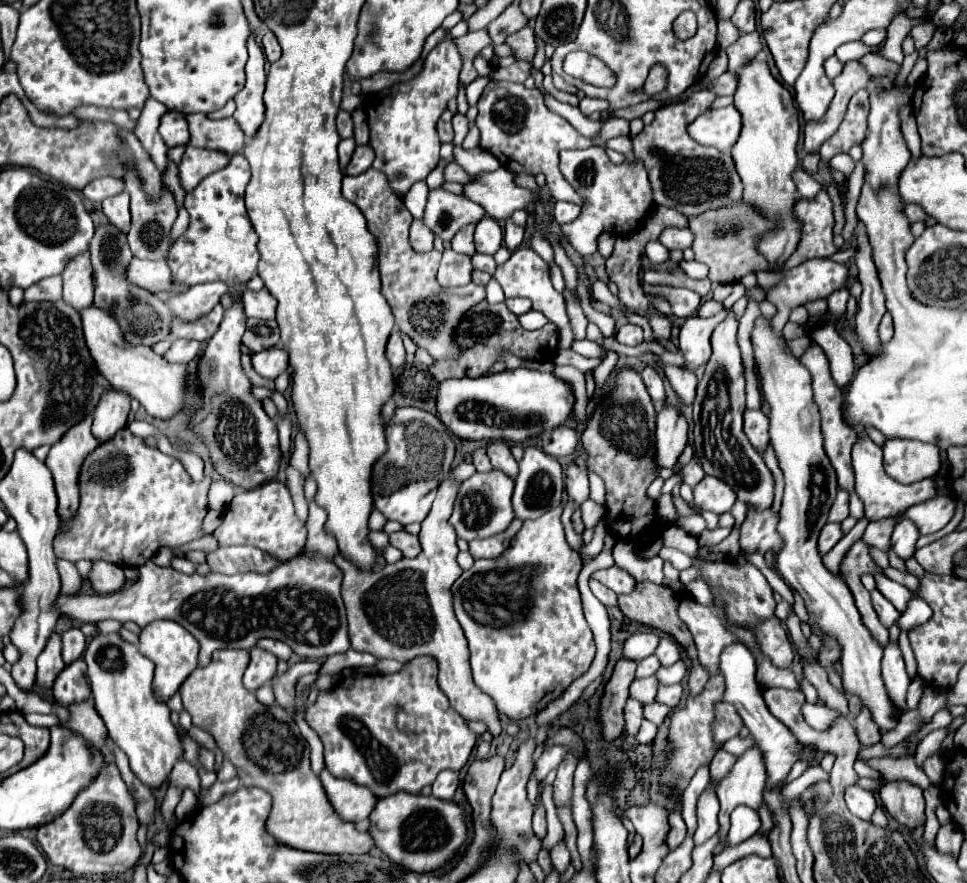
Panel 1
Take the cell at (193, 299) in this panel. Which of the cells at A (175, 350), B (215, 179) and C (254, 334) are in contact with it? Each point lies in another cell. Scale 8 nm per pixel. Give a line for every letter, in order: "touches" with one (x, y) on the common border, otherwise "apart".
A: apart
B: touches (211, 282)
C: apart

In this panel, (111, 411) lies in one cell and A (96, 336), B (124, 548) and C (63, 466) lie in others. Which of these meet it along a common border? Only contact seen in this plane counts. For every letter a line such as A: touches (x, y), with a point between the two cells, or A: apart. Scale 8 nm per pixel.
A: touches (123, 391)
B: touches (113, 436)
C: touches (91, 431)

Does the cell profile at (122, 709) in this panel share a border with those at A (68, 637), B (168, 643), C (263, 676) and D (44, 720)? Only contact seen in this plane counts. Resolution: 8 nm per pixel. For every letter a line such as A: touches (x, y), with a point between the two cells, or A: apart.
A: touches (85, 646)
B: touches (151, 661)
C: apart
D: apart

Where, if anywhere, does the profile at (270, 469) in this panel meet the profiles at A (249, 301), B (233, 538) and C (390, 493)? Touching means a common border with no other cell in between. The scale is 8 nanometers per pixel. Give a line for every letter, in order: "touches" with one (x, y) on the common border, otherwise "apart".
A: touches (242, 309)
B: touches (255, 487)
C: apart

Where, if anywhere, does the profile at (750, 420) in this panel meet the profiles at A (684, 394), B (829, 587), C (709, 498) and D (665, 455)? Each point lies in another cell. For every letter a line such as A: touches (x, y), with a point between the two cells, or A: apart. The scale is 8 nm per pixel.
A: apart
B: touches (768, 429)
C: apart
D: apart

